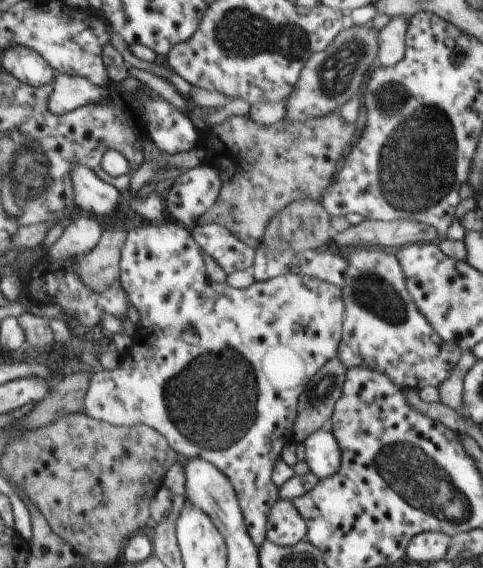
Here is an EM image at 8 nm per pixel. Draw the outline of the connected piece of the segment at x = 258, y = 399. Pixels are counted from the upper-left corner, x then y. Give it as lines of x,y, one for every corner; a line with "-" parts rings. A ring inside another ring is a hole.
167,220
163,225
144,225
144,227
138,227
128,232
121,251
119,266
119,281
121,282
121,286
128,293
129,299
140,313
138,330
133,337
133,344
123,352
123,356
113,370
102,370
101,372
91,374
82,411
95,420
102,420
113,426
144,424
153,427
156,431
161,432
163,436
166,436
174,451
182,454
186,459
201,457
212,463
214,467
217,467
230,480
237,495
248,533
256,547
259,547
266,539
267,515
271,507
274,507
274,504
280,499
279,487
273,482
271,475
275,463
281,459
281,449
286,444
291,444
294,441
293,425
299,414
299,397
307,388
307,383
310,383
314,375
322,369
322,365
336,355
338,343
342,339
342,327
345,318
343,288
318,278
303,276
302,274
281,275
265,282
255,281
246,289
233,288
227,282
211,281
208,272
205,270
205,260
200,244
193,238
192,233
188,232
186,228
177,225
176,221
173,220
-
192,327
196,327
196,347
202,341
200,355
204,355
204,357
210,359
208,365
212,367
212,371
203,371
199,374
191,372
192,352
190,349
192,349
192,345
186,343
184,339
180,339
180,329
182,331
190,331

